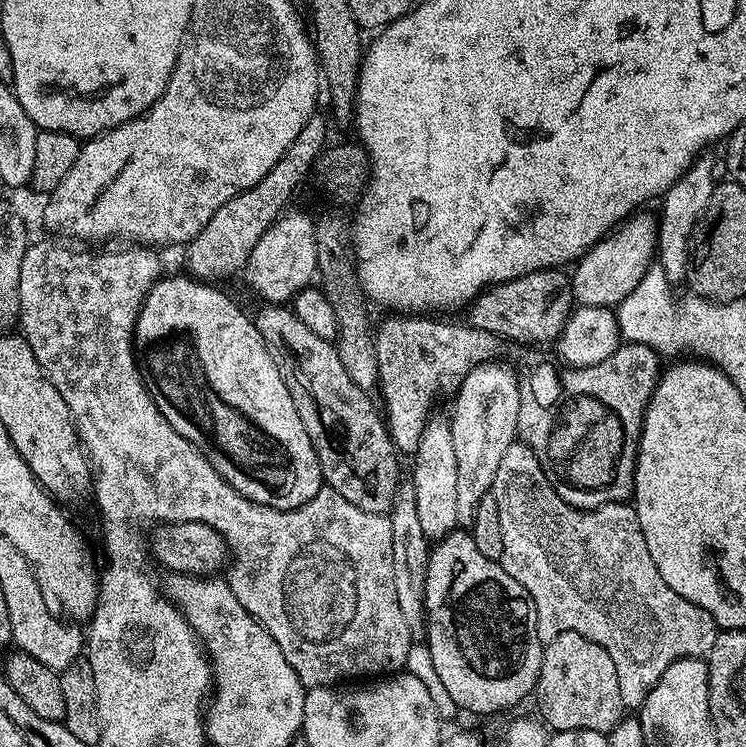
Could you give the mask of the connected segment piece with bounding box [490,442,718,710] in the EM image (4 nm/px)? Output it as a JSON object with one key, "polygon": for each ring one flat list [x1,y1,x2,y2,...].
{"polygon":[[523,442,511,444,506,454,502,454,502,462,498,462,498,470,494,474,490,495,494,498,494,502,498,502,498,518,502,525,502,558,499,563,504,565,506,574,510,574,514,582,521,584,528,597,531,598,536,611,536,629,541,641,547,642,558,638,558,634,563,632,577,632,590,638,590,642,598,642,598,646,602,646,602,650,606,650,606,654,614,658,614,670,618,670,618,690,622,690,622,702,625,709,639,709,646,694,650,694,658,678,662,678,662,674,666,674,666,670,674,662,691,656,707,657,710,646,714,646,714,638,718,631,717,622,706,610,702,610,702,606,694,606,694,602,686,602,682,594,674,594,674,590,666,586,662,574,658,574,658,566,654,566,654,558,650,558,650,550,646,550,646,538,642,538,642,526,638,526,638,514,631,503,603,504,597,508,581,510,562,502,554,486,550,486,534,450,530,450,530,446]]}

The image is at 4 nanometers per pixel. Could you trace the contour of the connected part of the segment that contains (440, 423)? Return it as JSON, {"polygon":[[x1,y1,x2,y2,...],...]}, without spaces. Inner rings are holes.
{"polygon":[[439,414,433,415,422,430,420,441,414,453,416,461,412,464,410,482,414,486,414,502,418,505,418,522,428,536,429,541,441,540,457,531,458,514,457,487,458,487,458,461,454,455,454,434,452,425]]}

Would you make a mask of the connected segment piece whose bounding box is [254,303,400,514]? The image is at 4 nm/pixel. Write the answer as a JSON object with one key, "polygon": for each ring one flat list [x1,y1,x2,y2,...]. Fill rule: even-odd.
{"polygon":[[265,303,260,307,264,308,260,308,257,312,254,312,256,329,258,330,258,334,262,334,262,342,266,342,266,350,270,354,270,358,274,358,274,366,278,366,278,374,282,374,282,378,288,382,290,398,294,398,294,406,298,410,298,418,302,418,302,426,306,426,306,434,310,434,310,442,316,451,323,483,327,485,327,487,333,488,338,494,342,494,342,498,346,498,346,502,350,502,350,506,358,506,358,510,366,510,370,514,387,513,392,507,392,498,395,496,398,487,396,475,400,472,400,464,396,461,396,459,398,459,397,451,396,447,392,445,387,423,383,415,378,411,377,405,376,408,372,405,371,399,373,397,369,395,369,393,363,392,354,382,354,378,350,378,346,366,342,366,342,358,338,358,338,350,336,349,335,343,326,341,323,338,318,338,305,323,298,320,291,307,283,304,269,303]]}

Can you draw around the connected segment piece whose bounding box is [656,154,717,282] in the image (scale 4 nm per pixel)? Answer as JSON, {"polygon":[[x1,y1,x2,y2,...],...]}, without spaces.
{"polygon":[[708,154,697,156,686,174,682,174,682,178,678,178,678,182,674,182,674,186,670,186,659,201,661,217,659,216,656,233,658,267,666,274,666,278,674,282,683,281,688,275,688,243,706,202,710,202,710,194,717,186,710,175,712,159]]}

